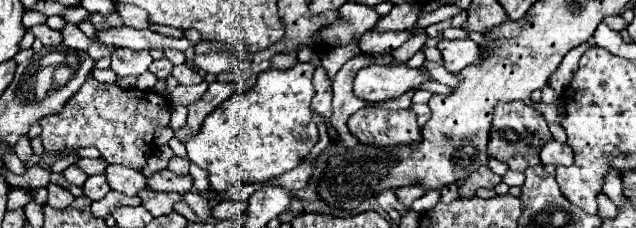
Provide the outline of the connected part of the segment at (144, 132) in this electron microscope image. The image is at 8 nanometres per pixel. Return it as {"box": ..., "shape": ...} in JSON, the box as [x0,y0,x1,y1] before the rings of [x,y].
{"box":[40,76,170,172],"shape":[[[90,76],[78,90],[76,98],[72,98],[72,102],[68,102],[60,114],[44,118],[40,126],[44,150],[50,154],[72,150],[72,156],[78,160],[76,150],[94,146],[108,164],[122,164],[142,172],[148,158],[156,152],[156,128],[170,126],[170,102],[154,90],[124,90],[118,84],[104,84]]]}

